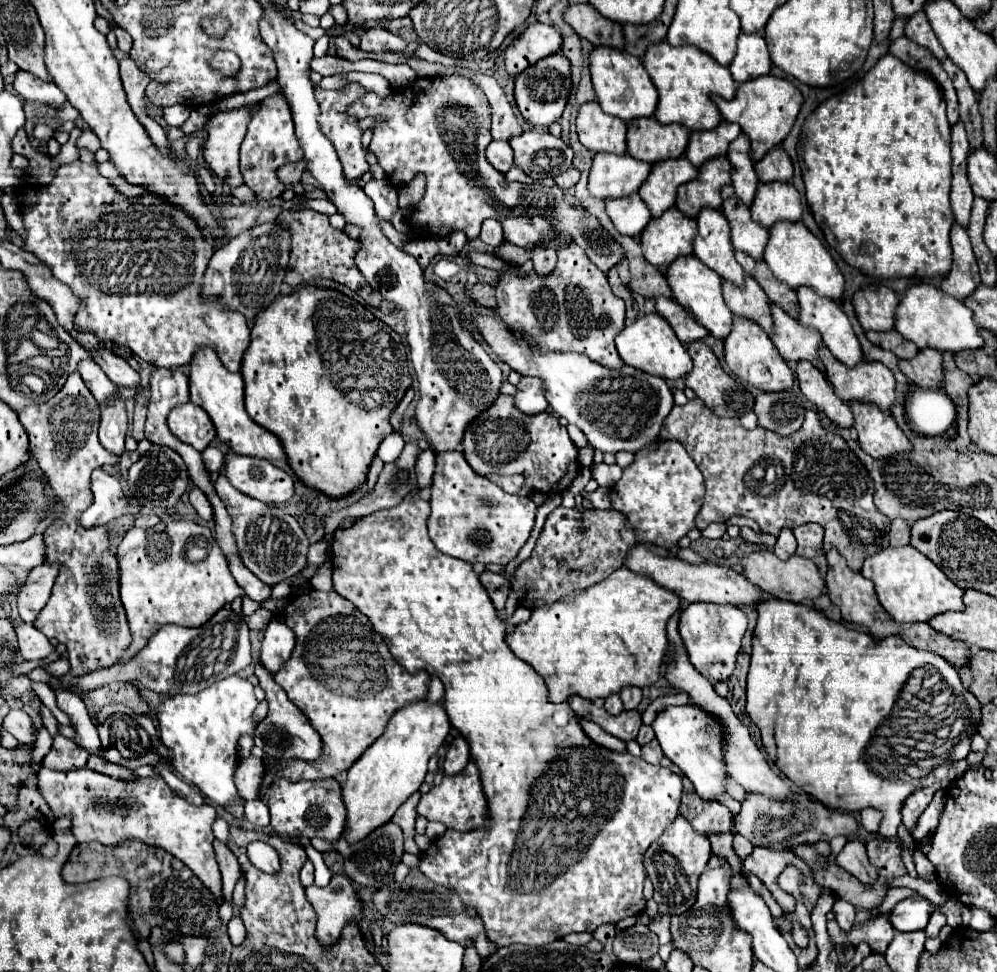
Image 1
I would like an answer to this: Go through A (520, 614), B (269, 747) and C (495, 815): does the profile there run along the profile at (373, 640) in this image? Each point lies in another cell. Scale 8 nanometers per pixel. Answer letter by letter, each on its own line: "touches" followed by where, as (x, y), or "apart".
A: apart
B: touches (309, 723)
C: touches (381, 635)

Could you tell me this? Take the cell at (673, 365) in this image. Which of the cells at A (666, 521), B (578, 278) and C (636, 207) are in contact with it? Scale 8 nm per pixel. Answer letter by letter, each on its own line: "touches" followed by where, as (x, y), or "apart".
A: apart
B: touches (617, 348)
C: apart

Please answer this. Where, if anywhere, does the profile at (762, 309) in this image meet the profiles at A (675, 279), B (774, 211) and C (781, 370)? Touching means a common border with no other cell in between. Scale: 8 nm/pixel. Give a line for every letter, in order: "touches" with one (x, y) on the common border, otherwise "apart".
A: touches (725, 300)
B: apart
C: touches (753, 321)

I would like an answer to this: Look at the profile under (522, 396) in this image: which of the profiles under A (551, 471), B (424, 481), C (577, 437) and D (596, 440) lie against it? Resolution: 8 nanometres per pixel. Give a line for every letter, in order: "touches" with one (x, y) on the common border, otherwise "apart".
A: touches (526, 413)
B: apart
C: apart
D: touches (542, 386)

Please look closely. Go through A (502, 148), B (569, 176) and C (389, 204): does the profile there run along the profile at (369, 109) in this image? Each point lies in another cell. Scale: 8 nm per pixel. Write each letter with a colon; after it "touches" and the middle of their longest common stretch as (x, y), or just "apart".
A: touches (489, 161)
B: touches (561, 188)
C: touches (391, 182)

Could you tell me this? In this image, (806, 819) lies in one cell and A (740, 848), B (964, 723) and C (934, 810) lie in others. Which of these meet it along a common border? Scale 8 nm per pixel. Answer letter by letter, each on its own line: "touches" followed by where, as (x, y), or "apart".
A: touches (745, 837)
B: touches (819, 800)
C: apart

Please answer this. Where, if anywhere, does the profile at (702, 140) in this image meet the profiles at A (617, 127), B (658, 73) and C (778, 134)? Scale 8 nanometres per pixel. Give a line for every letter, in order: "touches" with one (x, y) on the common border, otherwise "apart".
A: apart
B: touches (707, 129)
C: touches (734, 122)

